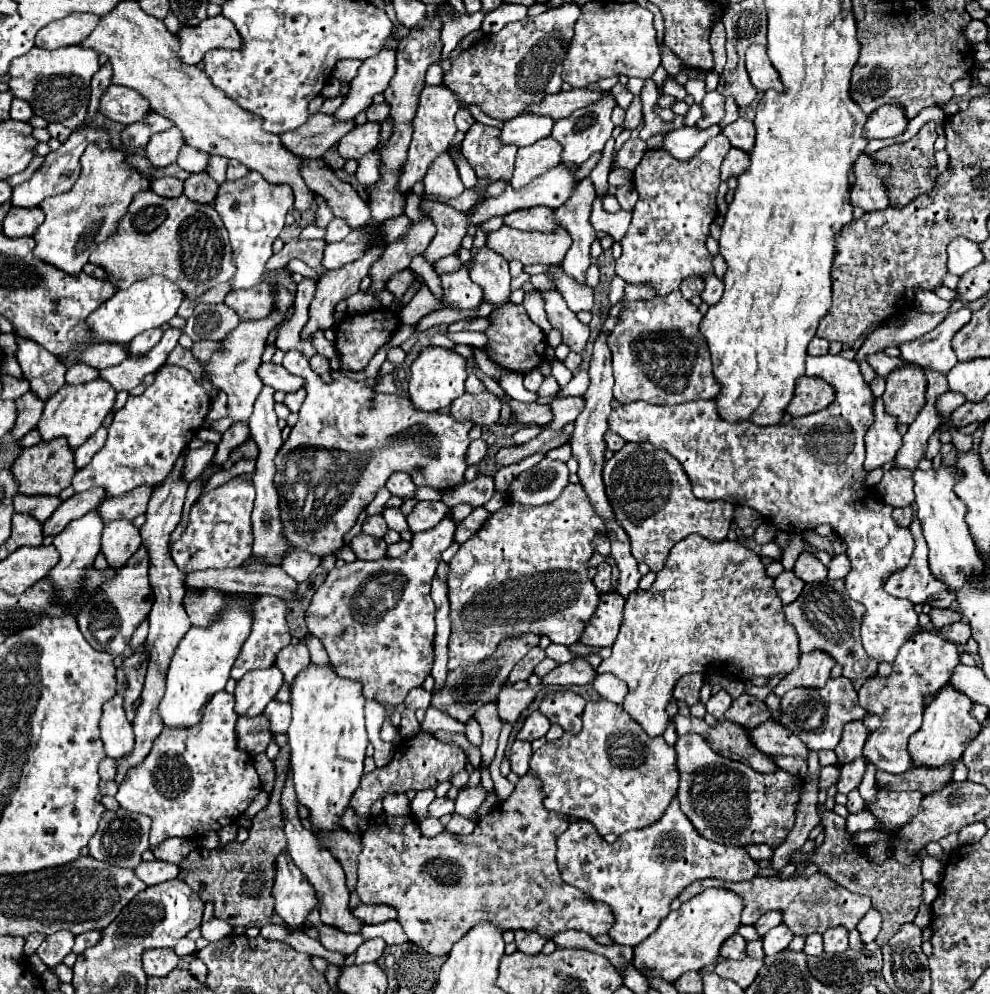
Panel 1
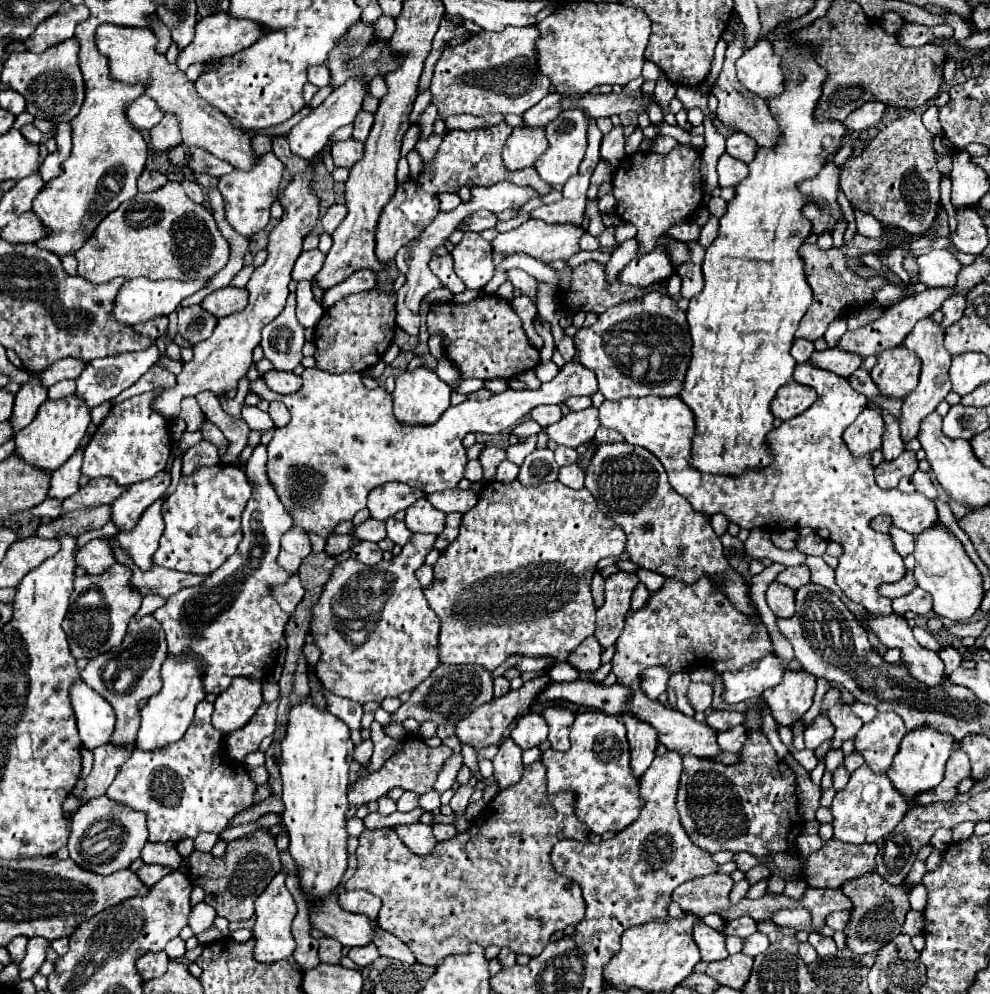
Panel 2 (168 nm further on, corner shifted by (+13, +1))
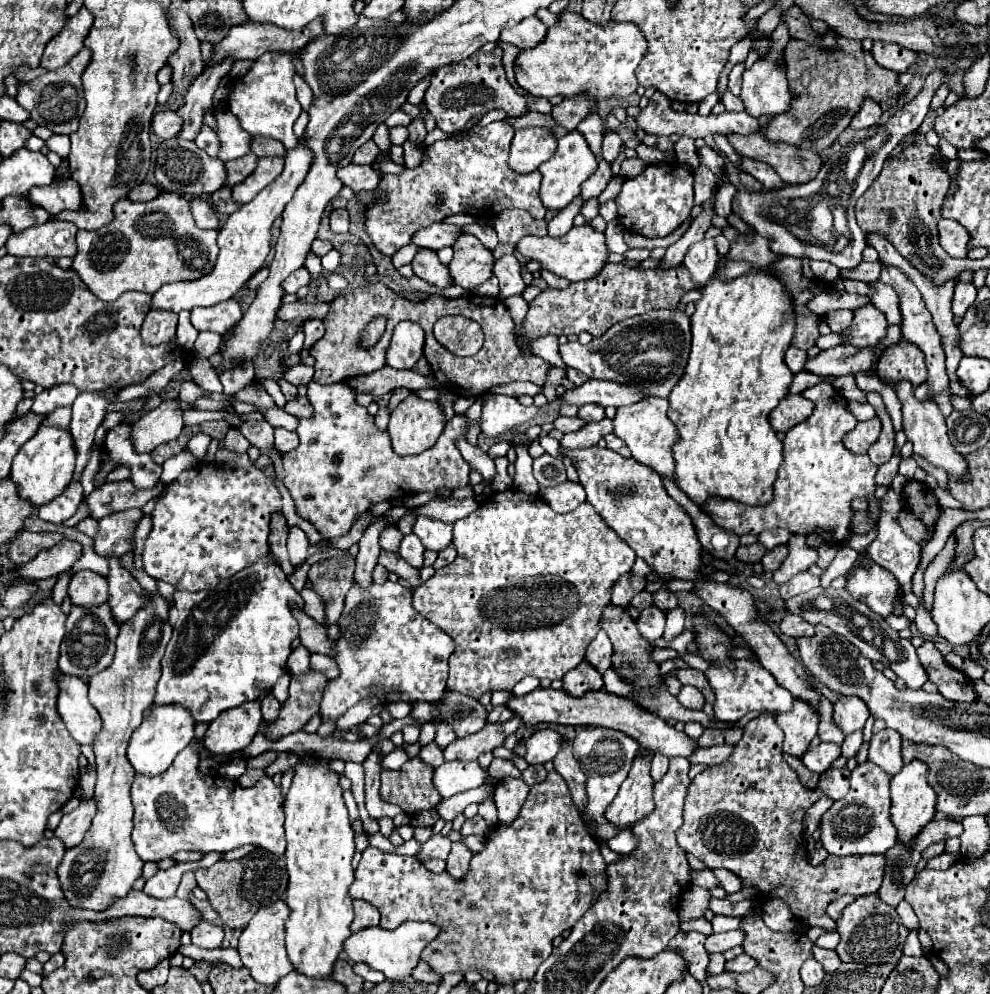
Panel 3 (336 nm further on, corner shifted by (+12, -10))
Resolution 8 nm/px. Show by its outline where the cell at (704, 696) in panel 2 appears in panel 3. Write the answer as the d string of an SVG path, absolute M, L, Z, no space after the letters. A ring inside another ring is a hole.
M681 686L679 694L677 694L677 700L689 710L703 710L703 704L705 704L705 698L693 686Z

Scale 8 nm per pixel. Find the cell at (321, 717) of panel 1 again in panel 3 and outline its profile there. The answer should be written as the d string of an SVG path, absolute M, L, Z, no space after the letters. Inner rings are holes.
M303 758L297 762L293 784L285 800L285 836L287 836L285 862L289 874L285 902L291 910L289 918L285 920L287 954L293 968L299 974L305 974L309 978L331 978L333 964L343 952L343 942L351 936L349 926L353 922L353 904L349 896L349 886L353 882L351 858L355 854L355 844L353 844L355 832L351 830L349 824L347 806L343 802L343 790L339 786L339 774L331 772L327 768L327 762L319 760L319 764L315 766L307 764Z

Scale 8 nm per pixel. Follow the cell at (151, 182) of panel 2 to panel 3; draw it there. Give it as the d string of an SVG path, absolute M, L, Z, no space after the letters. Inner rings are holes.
M141 184L141 186L135 186L127 194L127 198L133 200L133 202L147 202L147 200L153 200L157 194L159 194L157 186L153 186L153 184Z

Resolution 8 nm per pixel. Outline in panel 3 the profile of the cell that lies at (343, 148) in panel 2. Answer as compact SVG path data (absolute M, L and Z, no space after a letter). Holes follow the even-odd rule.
M359 164L345 166L343 170L339 170L337 176L353 192L369 192L369 190L375 190L377 184L379 184L379 180L381 180L381 176L371 166L359 166Z

